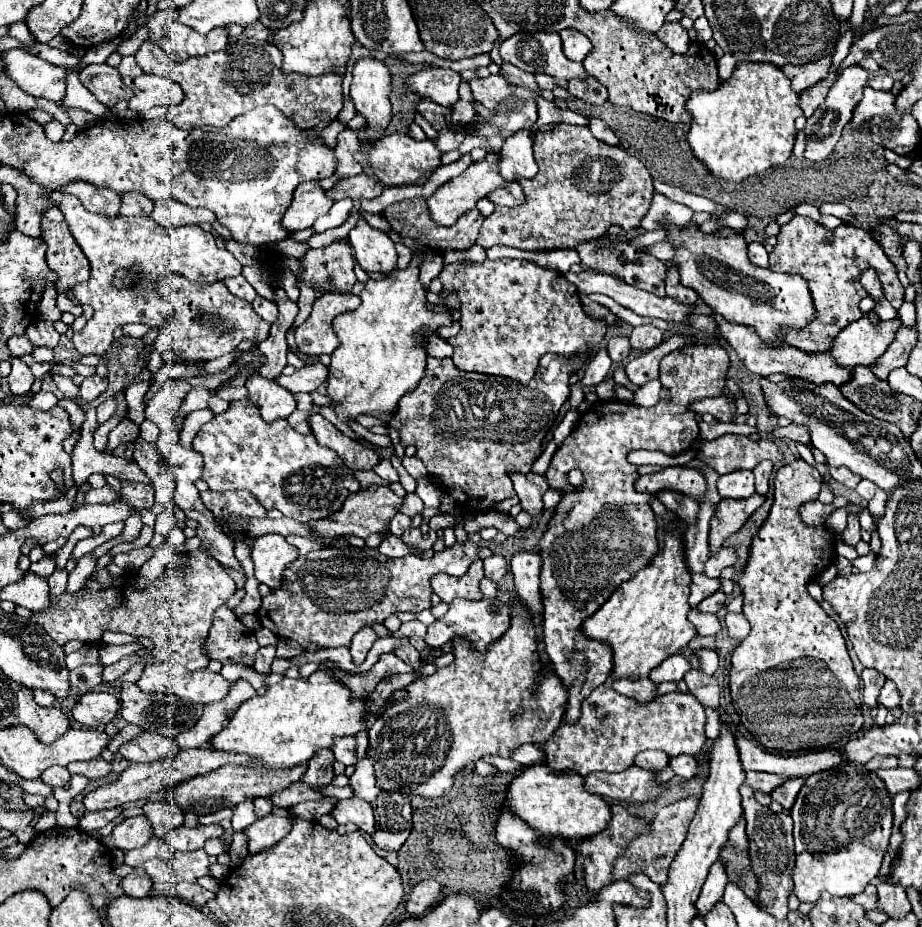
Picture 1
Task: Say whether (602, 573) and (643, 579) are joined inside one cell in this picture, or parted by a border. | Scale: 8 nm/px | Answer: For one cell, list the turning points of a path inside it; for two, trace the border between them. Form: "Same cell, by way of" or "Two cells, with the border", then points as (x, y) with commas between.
Two cells, with the border (612, 595), (621, 583), (628, 581), (628, 578), (631, 578), (633, 573), (636, 573), (639, 569), (644, 569), (649, 564), (649, 561), (651, 561)

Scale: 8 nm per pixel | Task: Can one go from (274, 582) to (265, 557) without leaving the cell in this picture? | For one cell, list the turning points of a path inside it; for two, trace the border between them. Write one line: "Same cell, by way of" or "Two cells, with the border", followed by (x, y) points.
Same cell, by way of (270, 582)

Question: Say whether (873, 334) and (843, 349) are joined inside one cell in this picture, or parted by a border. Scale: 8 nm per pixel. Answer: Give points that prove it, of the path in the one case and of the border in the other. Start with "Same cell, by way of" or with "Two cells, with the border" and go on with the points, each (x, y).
Same cell, by way of (858, 341)

